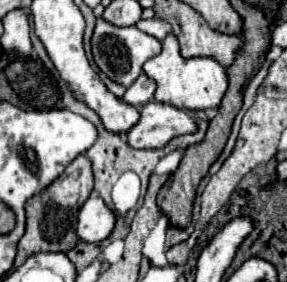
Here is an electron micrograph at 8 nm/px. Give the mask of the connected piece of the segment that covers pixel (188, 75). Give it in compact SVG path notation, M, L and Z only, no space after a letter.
M173 33L163 39L163 51L151 57L143 69L157 83L157 91L155 91L157 101L173 105L177 109L187 109L187 111L219 107L229 85L225 67L221 67L215 59L209 59L209 57L183 59L179 53L179 43L173 37Z

